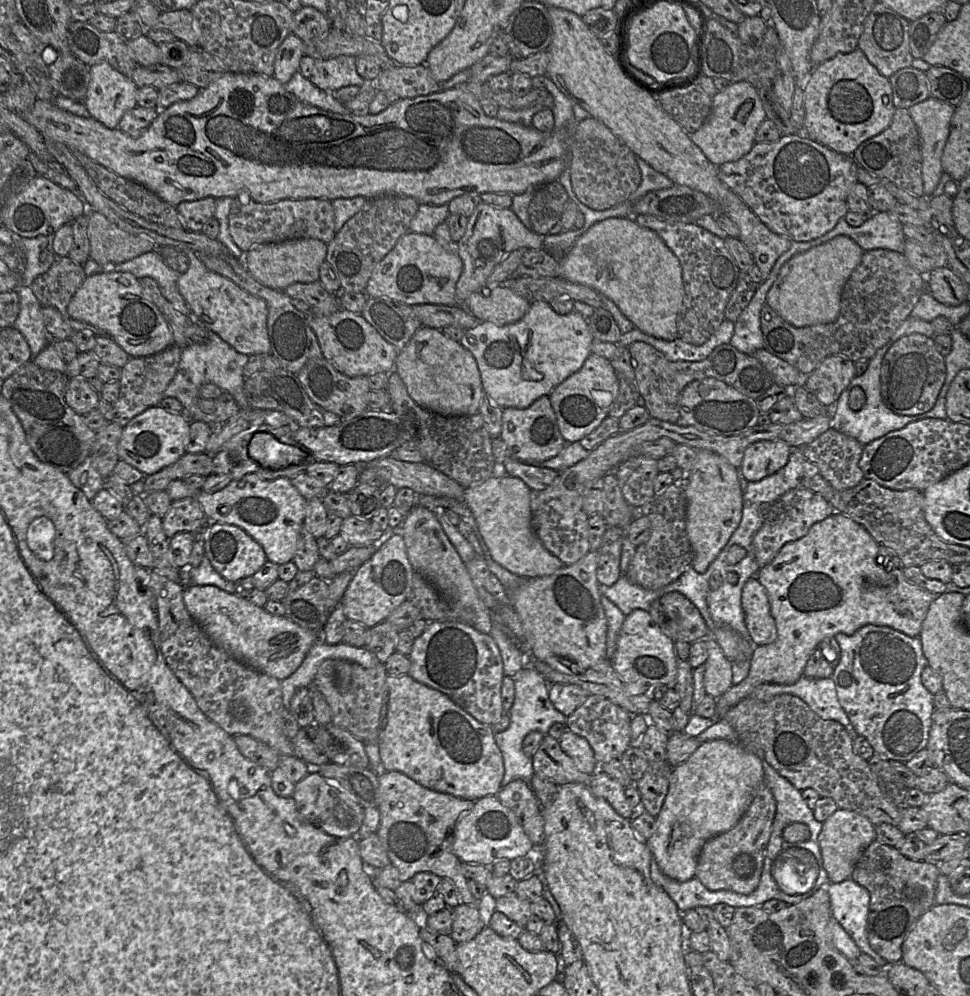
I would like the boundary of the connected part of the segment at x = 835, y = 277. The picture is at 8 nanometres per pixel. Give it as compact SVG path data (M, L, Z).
M838 235L788 260L769 289L766 303L794 327L835 322L840 313L843 287L859 265L864 250L851 238Z

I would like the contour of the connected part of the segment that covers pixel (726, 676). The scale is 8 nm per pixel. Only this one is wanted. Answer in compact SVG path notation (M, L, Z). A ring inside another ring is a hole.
M711 636L707 637L708 658L704 663L704 688L706 694L719 698L732 684L732 662Z

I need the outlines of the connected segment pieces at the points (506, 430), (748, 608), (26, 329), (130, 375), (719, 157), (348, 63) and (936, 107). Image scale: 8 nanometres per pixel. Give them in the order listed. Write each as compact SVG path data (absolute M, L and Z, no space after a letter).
M543 395L528 408L504 408L500 437L509 450L509 456L520 461L545 461L556 456L568 443L563 439L549 396Z
M751 577L744 584L741 605L752 643L758 646L774 642L777 638L777 629L771 615L767 591L756 577Z
M19 284L14 290L19 294L20 310L12 326L25 337L33 360L52 339L45 328L43 306L35 296L32 287Z
M172 345L167 349L149 356L130 357L124 367L121 368L119 379L120 393L112 408L114 418L112 422L121 427L126 426L129 421L148 409L157 406L164 398L164 392L174 378L180 362L182 348Z
M746 81L729 83L712 98L710 115L699 130L689 134L696 144L714 165L741 159L750 152L755 144L755 134L766 118L765 110L756 88Z
M346 55L328 60L316 60L309 80L321 90L328 92L351 85L364 87L367 83L357 73L356 58Z
M932 96L908 108L920 137L925 196L932 196L944 173L941 157L949 136L954 110L954 106Z

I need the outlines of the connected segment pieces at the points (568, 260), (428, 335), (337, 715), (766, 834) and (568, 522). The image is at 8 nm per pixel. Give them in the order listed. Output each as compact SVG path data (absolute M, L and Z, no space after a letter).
M612 217L593 224L564 255L558 257L558 277L593 288L612 300L642 332L673 341L678 336L677 317L683 302L682 268L677 256L659 235L639 226L634 217Z
M422 326L398 354L395 369L405 383L409 395L419 406L442 416L479 413L484 389L477 362L469 350L463 347L460 342L445 336L442 330Z
M326 659L317 668L313 684L324 696L330 707L332 724L343 728L362 741L364 745L376 743L380 725L380 715L383 702L383 686L387 671L383 663L372 668L364 668L358 663L352 663L351 687L346 693L341 693L335 685L335 660Z
M762 783L738 823L704 844L698 856L695 877L710 891L728 890L738 894L753 892L761 878L775 813L775 798L766 784Z
M827 410L827 414L821 414L814 418L803 418L798 422L791 424L770 424L768 426L756 425L748 431L738 436L718 436L714 434L707 434L699 431L693 426L680 427L676 424L672 424L666 421L661 421L655 418L650 418L643 425L636 427L629 431L619 431L618 433L610 436L600 445L594 448L587 458L579 461L575 465L566 468L565 470L558 472L557 478L544 490L533 490L530 495L530 507L531 507L531 525L532 528L540 539L544 547L556 556L564 565L571 565L576 563L582 557L584 557L589 551L588 541L588 524L587 520L589 516L583 510L583 500L587 492L592 488L599 488L599 484L603 480L603 477L611 473L615 475L615 469L623 462L631 458L631 450L635 446L648 441L654 441L656 439L666 437L674 441L676 444L682 444L693 448L694 450L706 449L710 450L722 457L724 457L732 466L739 469L743 460L745 450L754 442L761 440L784 440L791 448L803 447L818 436L826 432L830 428L831 418Z

